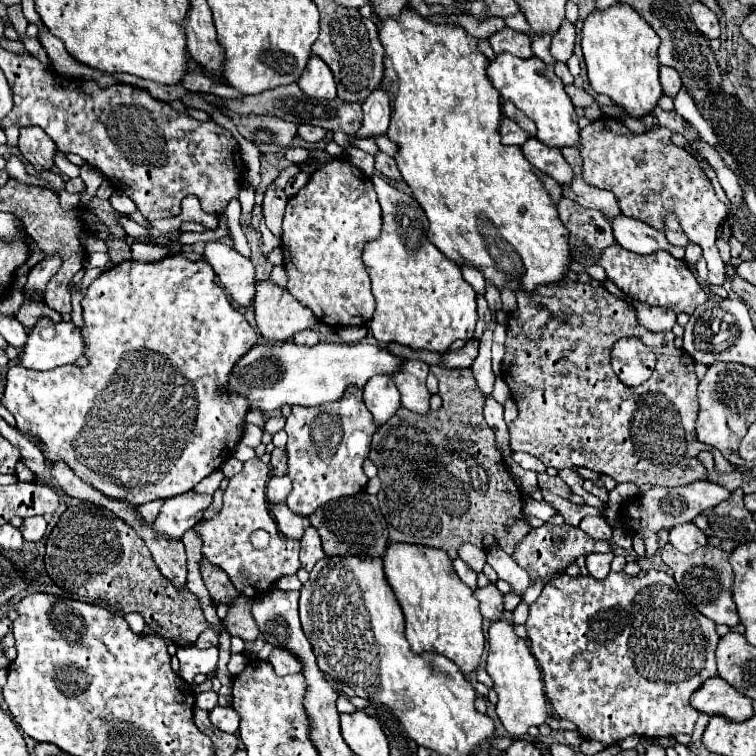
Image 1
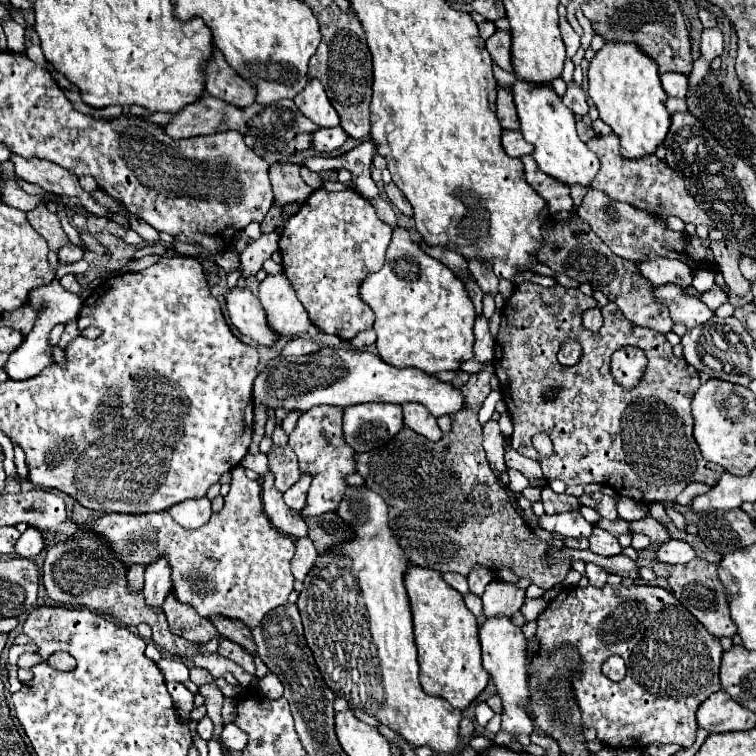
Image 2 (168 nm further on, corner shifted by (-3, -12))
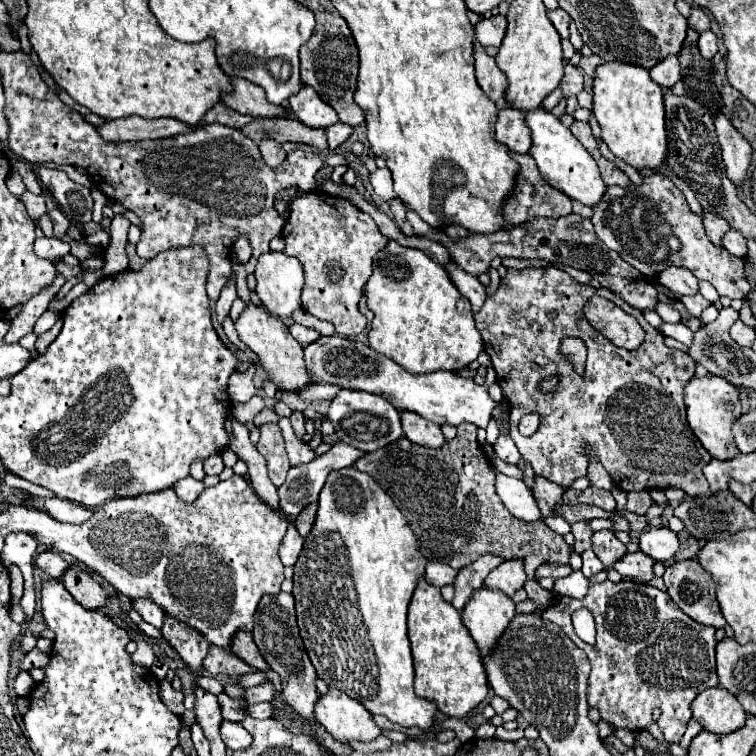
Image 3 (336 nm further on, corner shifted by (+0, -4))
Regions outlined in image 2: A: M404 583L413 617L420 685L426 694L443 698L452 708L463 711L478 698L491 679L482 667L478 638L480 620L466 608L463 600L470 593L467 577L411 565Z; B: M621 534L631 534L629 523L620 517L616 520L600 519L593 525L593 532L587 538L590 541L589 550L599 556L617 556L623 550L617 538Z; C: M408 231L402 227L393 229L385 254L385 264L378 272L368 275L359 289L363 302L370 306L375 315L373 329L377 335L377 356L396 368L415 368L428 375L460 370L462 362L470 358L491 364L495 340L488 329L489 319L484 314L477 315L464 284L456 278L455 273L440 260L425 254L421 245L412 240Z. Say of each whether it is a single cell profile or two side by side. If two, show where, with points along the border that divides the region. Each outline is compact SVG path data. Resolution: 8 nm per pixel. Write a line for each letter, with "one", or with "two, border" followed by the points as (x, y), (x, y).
A: two, border (441, 573), (441, 578), (462, 597)
B: two, border (594, 525), (600, 526), (616, 536)
C: two, border (477, 315), (472, 326), (474, 336), (472, 357)

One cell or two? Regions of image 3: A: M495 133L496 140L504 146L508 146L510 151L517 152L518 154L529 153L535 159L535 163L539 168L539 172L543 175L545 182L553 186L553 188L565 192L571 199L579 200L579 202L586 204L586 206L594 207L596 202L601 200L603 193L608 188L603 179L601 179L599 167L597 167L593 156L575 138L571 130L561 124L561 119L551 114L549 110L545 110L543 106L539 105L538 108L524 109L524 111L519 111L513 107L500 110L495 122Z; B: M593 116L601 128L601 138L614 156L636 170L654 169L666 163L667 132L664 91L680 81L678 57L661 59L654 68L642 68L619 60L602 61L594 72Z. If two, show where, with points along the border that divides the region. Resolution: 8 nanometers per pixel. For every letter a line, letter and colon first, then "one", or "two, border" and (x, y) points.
A: two, border (524, 111), (523, 122), (529, 130), (531, 138), (529, 152)
B: two, border (650, 69), (650, 77), (665, 89)

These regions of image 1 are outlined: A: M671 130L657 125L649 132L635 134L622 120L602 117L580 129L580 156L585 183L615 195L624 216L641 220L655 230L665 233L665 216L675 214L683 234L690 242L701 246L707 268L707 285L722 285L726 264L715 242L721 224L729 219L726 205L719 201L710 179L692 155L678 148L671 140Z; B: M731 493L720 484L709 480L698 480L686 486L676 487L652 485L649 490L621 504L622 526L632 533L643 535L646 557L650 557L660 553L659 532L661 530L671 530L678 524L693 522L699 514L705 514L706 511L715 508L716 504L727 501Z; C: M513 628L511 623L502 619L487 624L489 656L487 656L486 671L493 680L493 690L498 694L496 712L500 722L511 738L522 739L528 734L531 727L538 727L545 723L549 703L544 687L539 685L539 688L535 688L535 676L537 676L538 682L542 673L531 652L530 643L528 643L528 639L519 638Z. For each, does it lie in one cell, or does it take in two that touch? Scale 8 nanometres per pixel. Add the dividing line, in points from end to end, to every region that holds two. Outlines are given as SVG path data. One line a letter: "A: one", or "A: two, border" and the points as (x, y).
A: one
B: one
C: one

